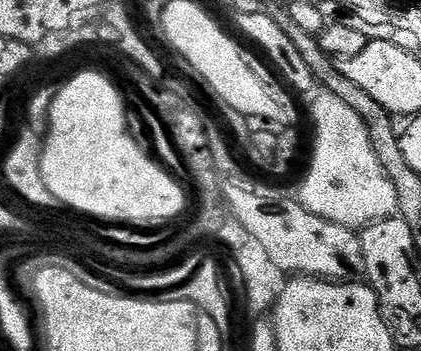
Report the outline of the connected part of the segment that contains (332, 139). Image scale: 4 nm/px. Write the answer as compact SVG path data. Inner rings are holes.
M326 90L320 93L311 108L315 119L315 153L311 156L307 177L297 191L299 203L326 220L356 230L366 228L374 220L394 217L399 211L397 188L373 150L365 122L357 110L345 106L341 98Z

